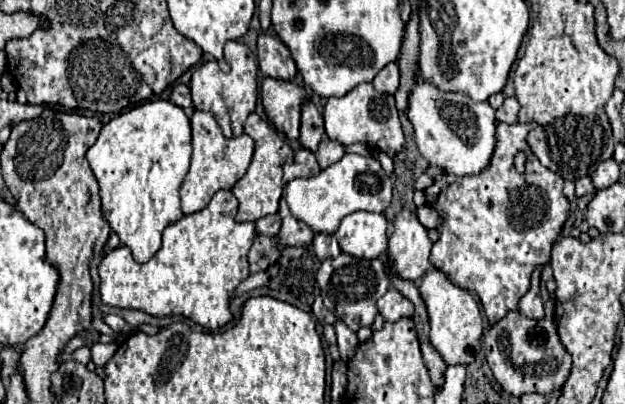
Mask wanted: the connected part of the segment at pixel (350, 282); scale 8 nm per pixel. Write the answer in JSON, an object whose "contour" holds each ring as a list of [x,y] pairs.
{"contour":[[[339,254],[337,258],[325,260],[317,272],[317,284],[321,288],[321,298],[325,308],[329,308],[337,318],[341,318],[351,330],[359,326],[371,326],[377,316],[375,302],[387,292],[389,276],[383,270],[383,260],[361,260],[349,254]]]}

